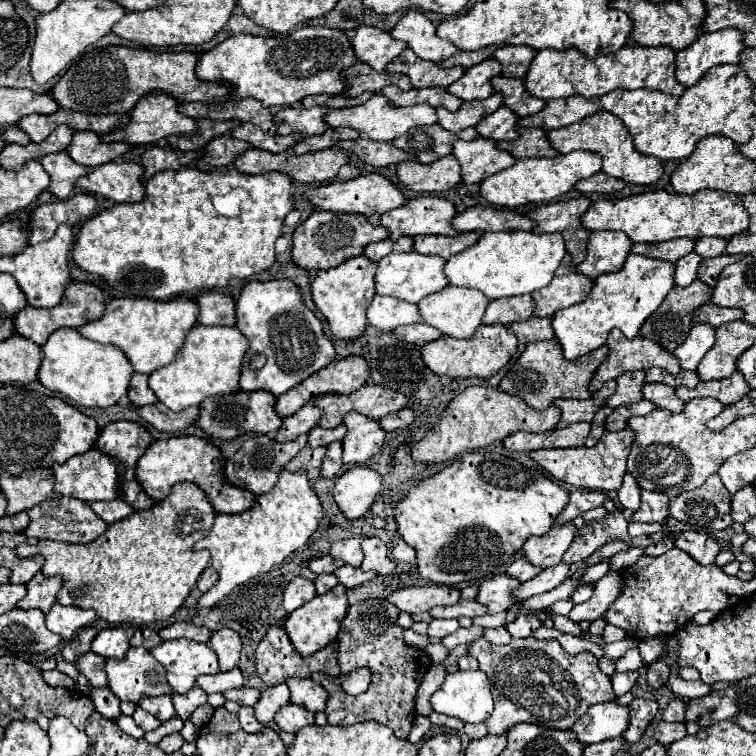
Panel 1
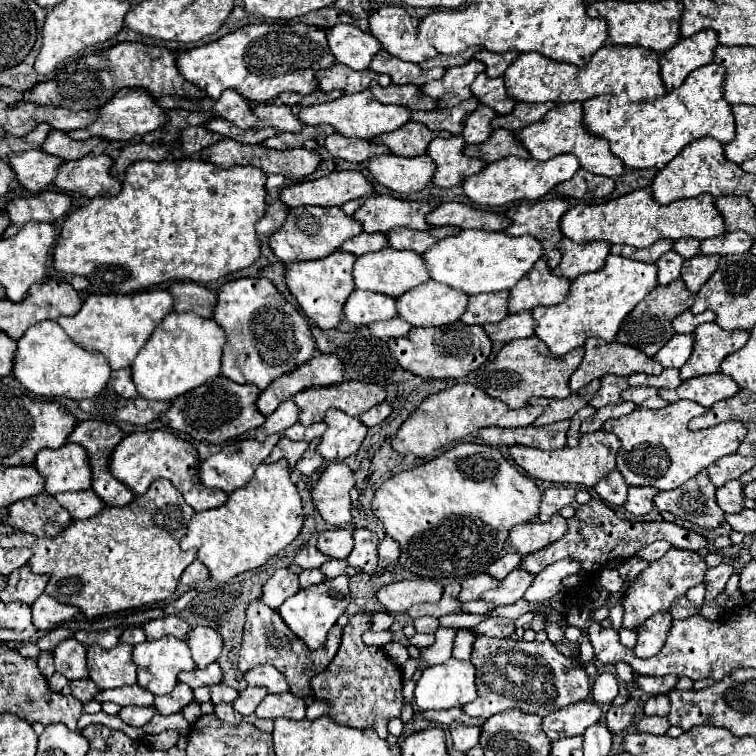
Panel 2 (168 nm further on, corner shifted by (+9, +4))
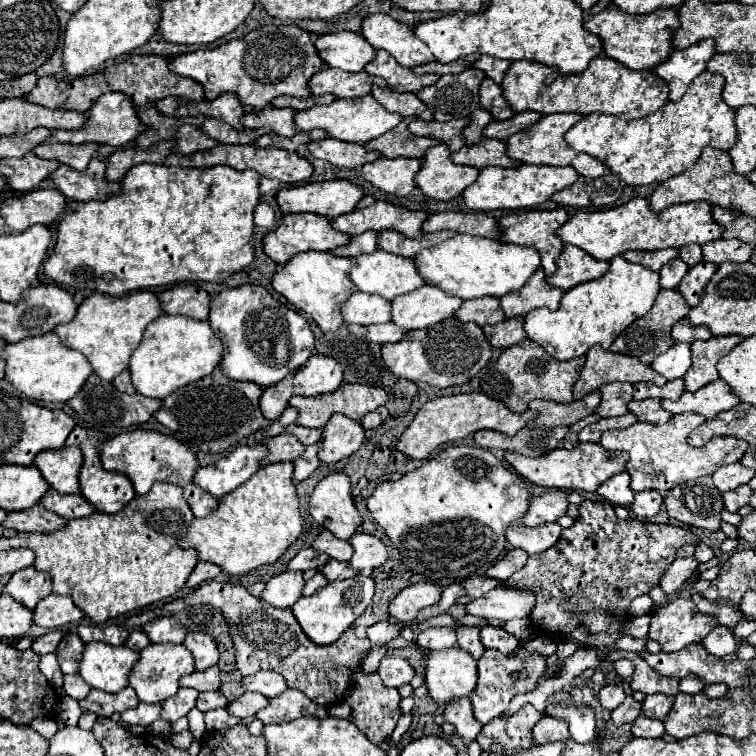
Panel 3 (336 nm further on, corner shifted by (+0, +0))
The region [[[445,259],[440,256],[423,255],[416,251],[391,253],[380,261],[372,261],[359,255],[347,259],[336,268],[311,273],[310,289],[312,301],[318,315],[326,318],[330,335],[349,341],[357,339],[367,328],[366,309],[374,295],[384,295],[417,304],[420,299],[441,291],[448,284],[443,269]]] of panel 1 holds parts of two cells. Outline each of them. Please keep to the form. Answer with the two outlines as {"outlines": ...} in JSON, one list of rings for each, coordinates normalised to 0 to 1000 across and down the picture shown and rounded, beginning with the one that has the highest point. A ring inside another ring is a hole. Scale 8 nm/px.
{"outlines":[[[[550,332],[517,335],[503,345],[499,345],[499,358],[495,365],[495,381],[497,389],[524,393],[540,401],[552,402],[556,396],[583,385],[593,376],[586,356],[589,343],[582,339],[560,337]]],[[[480,336],[459,343],[444,354],[411,361],[413,398],[419,407],[421,417],[431,421],[437,430],[437,443],[442,447],[458,451],[472,448],[485,434],[484,409],[497,390],[495,381],[497,358],[499,347],[487,343]]]]}

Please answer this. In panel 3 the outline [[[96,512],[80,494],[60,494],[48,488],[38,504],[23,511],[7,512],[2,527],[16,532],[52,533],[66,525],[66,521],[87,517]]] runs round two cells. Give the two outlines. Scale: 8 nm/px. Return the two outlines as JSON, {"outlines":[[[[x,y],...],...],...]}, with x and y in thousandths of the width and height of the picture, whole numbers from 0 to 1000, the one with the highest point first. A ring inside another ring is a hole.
{"outlines":[[[[67,646],[50,661],[50,667],[87,689],[115,684],[127,677],[122,667],[107,659],[106,653],[79,653]]],[[[48,667],[30,676],[9,677],[1,693],[21,704],[69,705],[85,697],[87,688]]]]}

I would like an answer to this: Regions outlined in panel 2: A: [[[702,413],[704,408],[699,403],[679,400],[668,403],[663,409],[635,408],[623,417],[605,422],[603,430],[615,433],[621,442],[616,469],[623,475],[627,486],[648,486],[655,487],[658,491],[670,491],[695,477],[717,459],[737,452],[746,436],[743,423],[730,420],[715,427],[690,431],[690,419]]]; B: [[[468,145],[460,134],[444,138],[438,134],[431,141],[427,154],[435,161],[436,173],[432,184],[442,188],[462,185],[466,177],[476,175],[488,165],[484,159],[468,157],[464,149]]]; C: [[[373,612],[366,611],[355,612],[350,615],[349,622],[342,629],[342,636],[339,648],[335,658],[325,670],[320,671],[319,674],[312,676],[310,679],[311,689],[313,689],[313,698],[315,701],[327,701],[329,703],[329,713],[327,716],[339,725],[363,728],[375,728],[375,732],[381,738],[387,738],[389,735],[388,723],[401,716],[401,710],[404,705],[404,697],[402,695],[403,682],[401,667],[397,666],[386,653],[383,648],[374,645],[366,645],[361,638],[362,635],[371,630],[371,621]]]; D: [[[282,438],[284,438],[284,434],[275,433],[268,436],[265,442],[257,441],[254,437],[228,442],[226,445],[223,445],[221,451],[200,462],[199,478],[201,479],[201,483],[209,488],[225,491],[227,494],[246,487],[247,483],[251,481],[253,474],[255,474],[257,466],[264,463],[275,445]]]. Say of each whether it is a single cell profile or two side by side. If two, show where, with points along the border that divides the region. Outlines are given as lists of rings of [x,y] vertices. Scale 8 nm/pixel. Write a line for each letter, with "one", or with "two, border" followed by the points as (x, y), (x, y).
A: one
B: one
C: one
D: one

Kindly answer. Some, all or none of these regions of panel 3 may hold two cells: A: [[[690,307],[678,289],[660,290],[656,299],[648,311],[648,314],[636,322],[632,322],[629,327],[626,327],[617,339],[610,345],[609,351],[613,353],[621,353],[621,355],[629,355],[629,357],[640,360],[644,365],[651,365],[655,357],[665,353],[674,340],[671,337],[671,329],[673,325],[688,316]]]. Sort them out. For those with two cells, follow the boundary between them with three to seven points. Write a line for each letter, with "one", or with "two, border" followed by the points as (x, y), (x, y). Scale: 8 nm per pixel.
A: one

